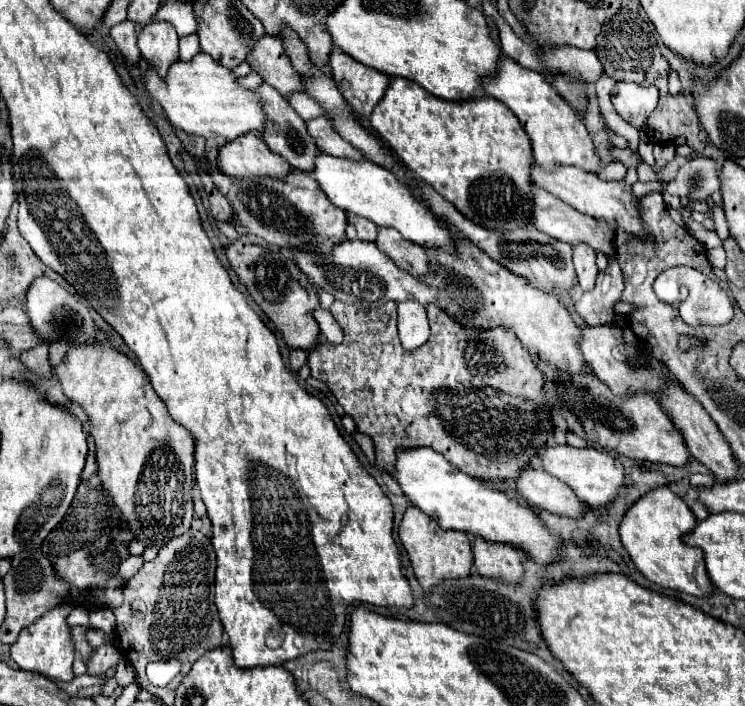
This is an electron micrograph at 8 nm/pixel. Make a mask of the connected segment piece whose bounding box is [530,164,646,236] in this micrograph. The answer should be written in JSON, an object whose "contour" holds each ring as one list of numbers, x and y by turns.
{"contour":[[532,164,530,174,532,174,532,182,536,186,540,186,546,192,554,194,556,198,568,202,574,210,580,210,582,214,588,214,588,216,594,216,594,218,604,218,614,228,622,228,622,230,626,230,634,236,646,236,646,228,642,226,642,222,638,218,638,210,634,208,638,198,630,194,630,186,624,184,622,180,602,182,596,174,584,172,576,166,556,166,552,172,548,172,542,166]]}

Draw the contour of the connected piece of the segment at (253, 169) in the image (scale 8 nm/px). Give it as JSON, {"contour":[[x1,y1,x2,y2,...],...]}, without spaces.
{"contour":[[242,134,236,140,218,148,218,166,230,176,272,176,282,178,292,166,268,150,256,134]]}

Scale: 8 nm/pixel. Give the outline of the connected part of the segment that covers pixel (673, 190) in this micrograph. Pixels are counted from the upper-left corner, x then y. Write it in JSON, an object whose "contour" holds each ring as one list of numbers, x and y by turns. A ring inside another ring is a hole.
{"contour":[[696,156,688,160,678,176,666,184,666,190,674,196,688,196,692,200,708,200,712,192,720,190,718,170,714,162,706,156]]}

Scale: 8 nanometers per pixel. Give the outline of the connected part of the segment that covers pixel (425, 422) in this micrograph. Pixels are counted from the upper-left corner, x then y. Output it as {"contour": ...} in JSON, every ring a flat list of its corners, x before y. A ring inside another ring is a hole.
{"contour":[[334,302,330,312,344,332,344,342,332,344,324,340,312,348,308,352,310,374,330,388,344,412,356,422,356,430,372,438,376,464,386,472,394,470,396,448,430,446,468,476,480,480,510,480,546,444,546,432,552,432,552,424,546,406,542,406,544,378,512,330,478,330,478,336,472,336,440,312,436,304,428,304,430,338,416,350,404,350,396,330,396,302,372,306,372,310]]}

